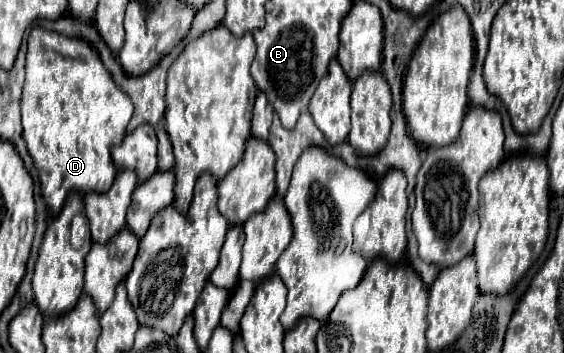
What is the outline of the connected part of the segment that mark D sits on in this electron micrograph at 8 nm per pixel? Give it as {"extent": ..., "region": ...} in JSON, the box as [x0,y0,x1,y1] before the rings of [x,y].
{"extent":[22,27,132,215],"region":[[[40,27],[32,29],[22,93],[22,125],[28,153],[40,175],[42,197],[54,215],[60,213],[72,191],[84,195],[90,191],[104,193],[112,187],[116,167],[110,159],[110,147],[122,143],[132,111],[130,97],[116,87],[88,43]]]}

